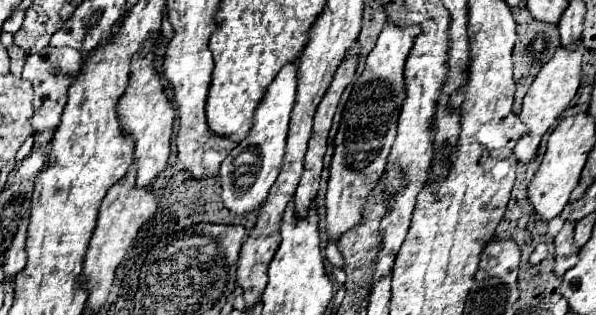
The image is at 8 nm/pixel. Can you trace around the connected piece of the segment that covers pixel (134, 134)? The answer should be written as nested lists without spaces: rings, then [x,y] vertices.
[[[148,53],[148,55],[140,55],[132,61],[128,87],[116,105],[116,113],[118,113],[118,121],[122,125],[122,131],[126,133],[126,137],[132,137],[132,141],[134,141],[132,157],[138,163],[136,187],[140,187],[140,189],[152,185],[152,181],[166,169],[166,163],[170,157],[172,125],[174,125],[174,115],[176,115],[168,97],[164,95],[158,75],[154,71],[154,57],[156,57],[154,53]]]

